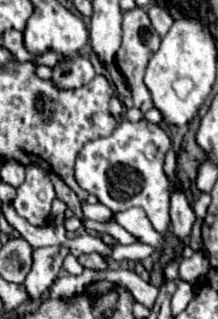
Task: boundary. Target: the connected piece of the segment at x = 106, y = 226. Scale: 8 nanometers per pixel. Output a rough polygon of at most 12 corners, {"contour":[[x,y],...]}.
{"contour":[[85,219],[83,226],[105,232],[122,245],[137,242],[116,223],[99,223]]}

